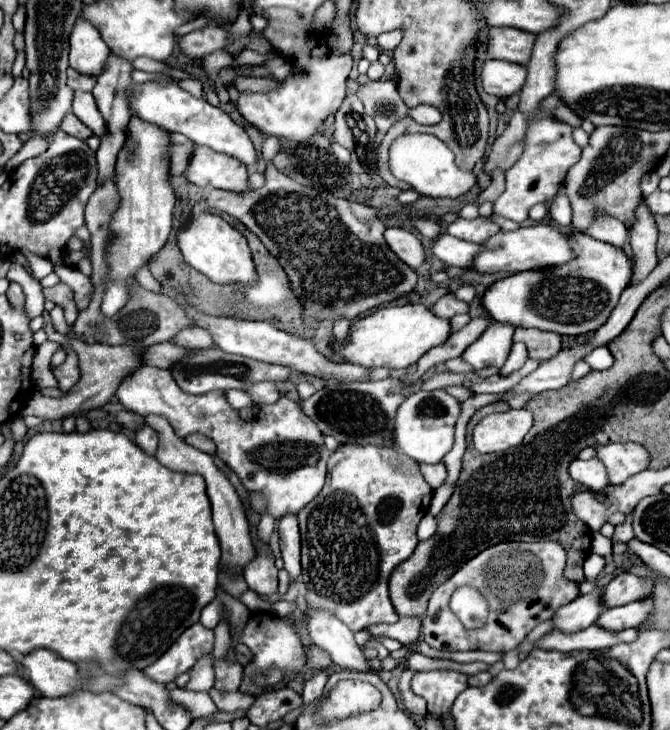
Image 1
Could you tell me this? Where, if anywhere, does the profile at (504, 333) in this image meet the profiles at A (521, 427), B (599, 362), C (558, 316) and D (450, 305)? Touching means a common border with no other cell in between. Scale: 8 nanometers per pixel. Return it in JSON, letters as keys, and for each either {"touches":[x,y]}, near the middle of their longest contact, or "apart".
{"A":"apart","B":"apart","C":{"touches":[503,322]},"D":"apart"}

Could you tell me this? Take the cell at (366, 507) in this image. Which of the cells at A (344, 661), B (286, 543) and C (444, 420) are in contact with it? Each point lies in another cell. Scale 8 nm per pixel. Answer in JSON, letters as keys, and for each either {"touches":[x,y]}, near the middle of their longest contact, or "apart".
{"A":{"touches":[336,617]},"B":{"touches":[299,544]},"C":{"touches":[406,455]}}

